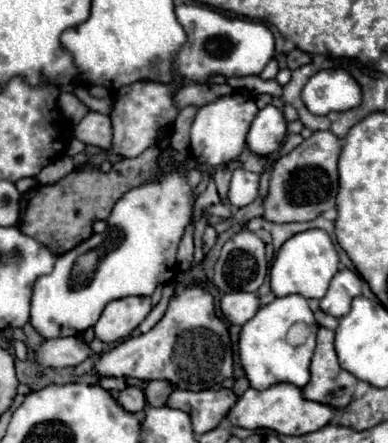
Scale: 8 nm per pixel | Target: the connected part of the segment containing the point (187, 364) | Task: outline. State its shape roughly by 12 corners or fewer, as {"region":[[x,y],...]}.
{"region":[[178,289],[164,317],[94,365],[204,391],[232,377],[214,297]]}

